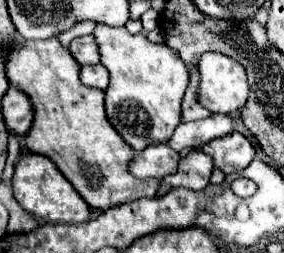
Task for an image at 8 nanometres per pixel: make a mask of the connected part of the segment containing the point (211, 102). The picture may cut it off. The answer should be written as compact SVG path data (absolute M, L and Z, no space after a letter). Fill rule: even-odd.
M206 52L198 64L198 72L198 102L212 114L232 114L246 104L248 80L236 60Z

